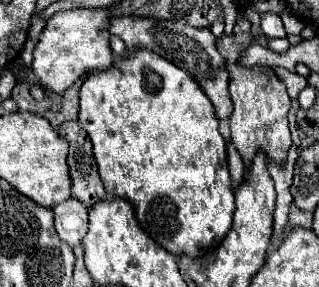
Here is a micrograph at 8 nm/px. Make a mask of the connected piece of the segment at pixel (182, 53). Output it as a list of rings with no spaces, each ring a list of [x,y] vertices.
[[[117,16],[109,28],[111,34],[117,34],[129,52],[137,48],[147,48],[165,60],[173,62],[177,68],[185,70],[193,80],[201,86],[201,90],[209,96],[215,106],[219,120],[229,120],[233,110],[233,100],[229,96],[229,70],[221,52],[217,50],[217,40],[209,28],[193,28],[183,22],[167,22],[167,20],[151,20],[151,18],[133,18],[133,16]]]

